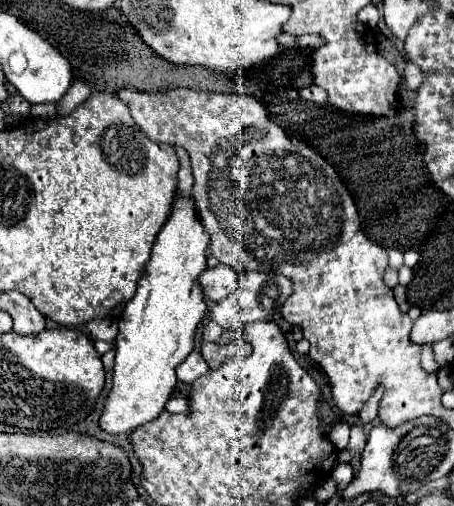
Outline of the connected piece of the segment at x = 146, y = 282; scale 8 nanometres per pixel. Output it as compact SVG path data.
M176 196L174 210L154 242L146 274L120 320L112 390L98 420L100 430L110 434L130 432L152 422L164 410L176 386L174 370L192 352L196 326L206 316L206 302L196 282L196 276L208 268L206 258L208 234L200 226L194 200Z

